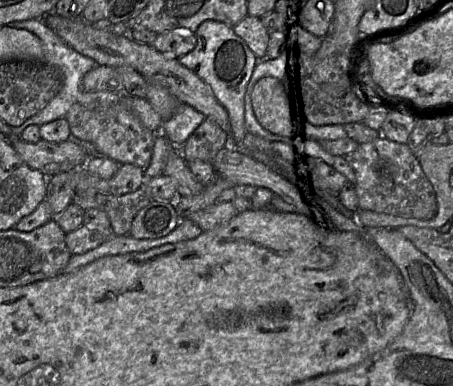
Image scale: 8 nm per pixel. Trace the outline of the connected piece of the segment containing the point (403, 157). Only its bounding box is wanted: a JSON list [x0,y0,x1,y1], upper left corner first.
[344,137,436,220]

